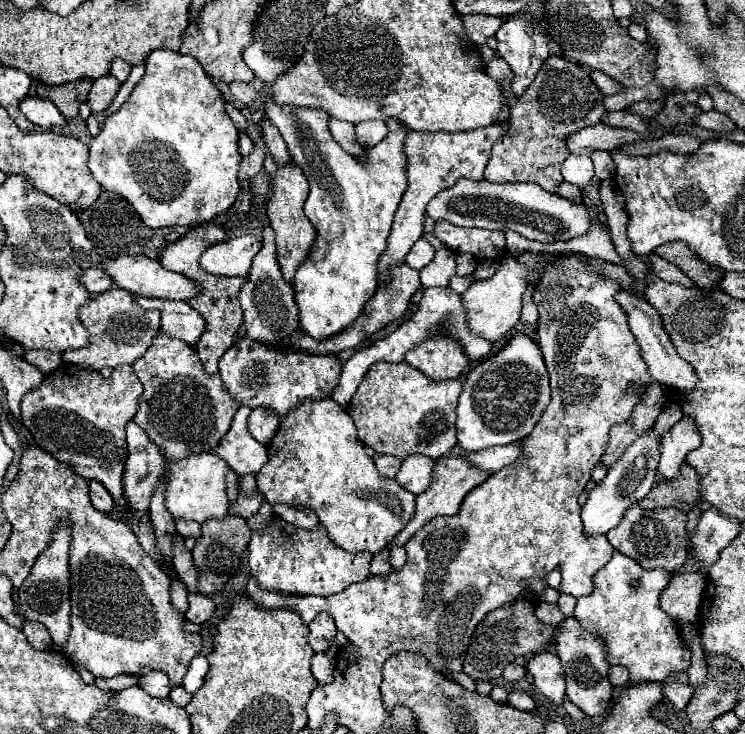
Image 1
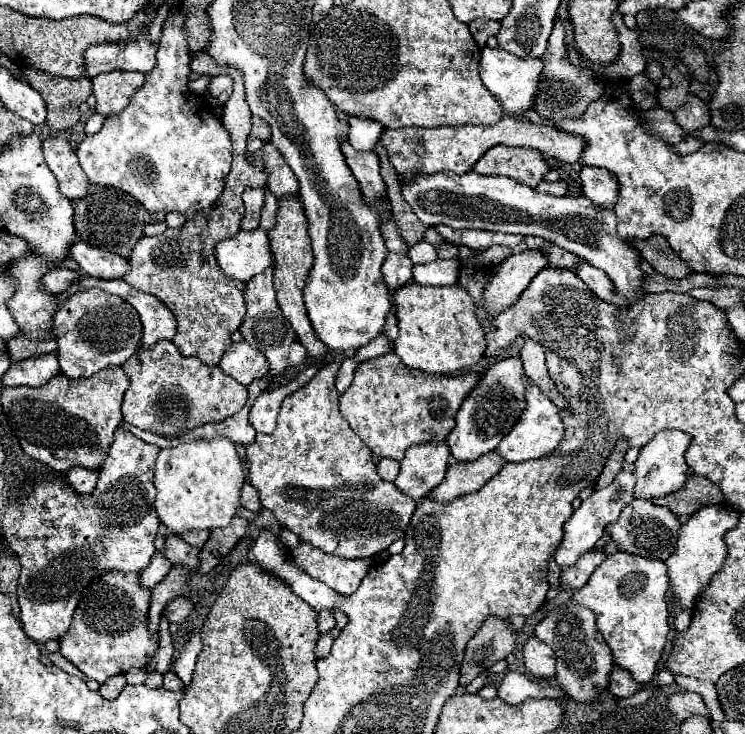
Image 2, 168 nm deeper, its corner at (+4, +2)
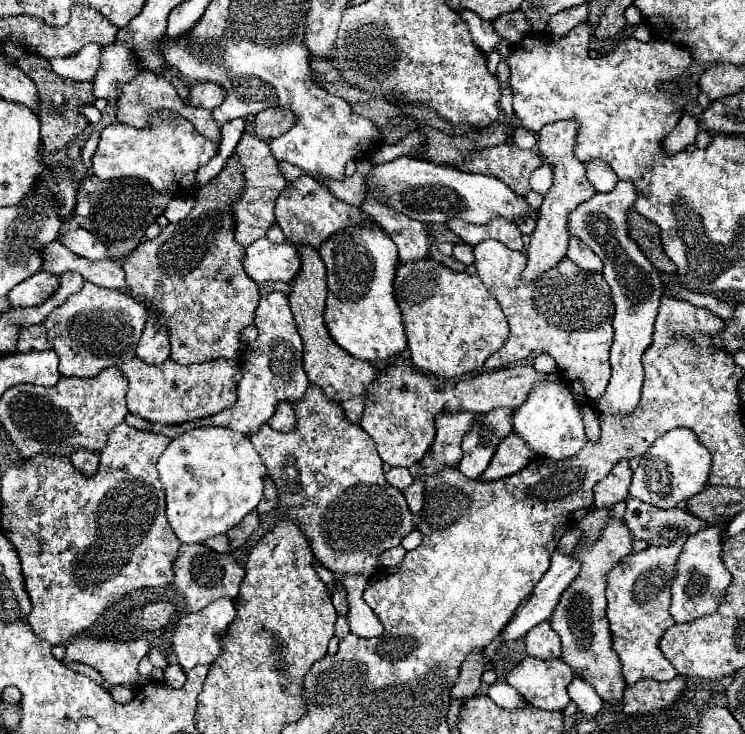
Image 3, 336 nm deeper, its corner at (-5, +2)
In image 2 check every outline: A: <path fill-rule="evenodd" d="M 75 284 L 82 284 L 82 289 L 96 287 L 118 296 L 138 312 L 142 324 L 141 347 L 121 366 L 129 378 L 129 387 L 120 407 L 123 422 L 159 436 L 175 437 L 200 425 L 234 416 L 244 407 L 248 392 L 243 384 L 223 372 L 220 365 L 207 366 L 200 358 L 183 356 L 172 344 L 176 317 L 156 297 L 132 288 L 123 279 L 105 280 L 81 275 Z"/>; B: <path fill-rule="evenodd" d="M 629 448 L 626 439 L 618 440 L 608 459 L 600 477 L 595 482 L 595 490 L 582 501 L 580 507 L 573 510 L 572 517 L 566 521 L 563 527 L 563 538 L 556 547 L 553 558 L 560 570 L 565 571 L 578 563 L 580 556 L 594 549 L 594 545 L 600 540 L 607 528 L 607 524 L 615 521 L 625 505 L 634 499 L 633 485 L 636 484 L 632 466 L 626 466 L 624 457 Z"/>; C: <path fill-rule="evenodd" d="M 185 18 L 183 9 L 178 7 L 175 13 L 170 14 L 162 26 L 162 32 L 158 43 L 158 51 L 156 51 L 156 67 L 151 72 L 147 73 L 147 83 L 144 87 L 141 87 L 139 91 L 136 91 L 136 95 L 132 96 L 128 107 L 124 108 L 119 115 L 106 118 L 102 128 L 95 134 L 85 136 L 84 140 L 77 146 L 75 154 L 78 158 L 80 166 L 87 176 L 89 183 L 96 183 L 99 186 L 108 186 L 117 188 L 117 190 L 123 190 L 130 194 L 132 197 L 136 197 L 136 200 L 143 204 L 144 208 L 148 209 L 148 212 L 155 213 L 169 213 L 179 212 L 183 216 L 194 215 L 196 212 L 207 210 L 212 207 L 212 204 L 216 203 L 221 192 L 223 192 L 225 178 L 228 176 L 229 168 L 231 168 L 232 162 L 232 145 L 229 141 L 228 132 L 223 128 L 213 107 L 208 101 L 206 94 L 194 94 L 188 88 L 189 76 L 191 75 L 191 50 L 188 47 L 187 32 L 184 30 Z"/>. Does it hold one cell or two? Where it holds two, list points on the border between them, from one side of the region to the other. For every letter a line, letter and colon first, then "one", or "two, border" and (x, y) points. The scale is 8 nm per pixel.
A: two, border (171, 340), (162, 339), (152, 347), (141, 347)
B: two, border (626, 467), (605, 486), (595, 489)
C: one

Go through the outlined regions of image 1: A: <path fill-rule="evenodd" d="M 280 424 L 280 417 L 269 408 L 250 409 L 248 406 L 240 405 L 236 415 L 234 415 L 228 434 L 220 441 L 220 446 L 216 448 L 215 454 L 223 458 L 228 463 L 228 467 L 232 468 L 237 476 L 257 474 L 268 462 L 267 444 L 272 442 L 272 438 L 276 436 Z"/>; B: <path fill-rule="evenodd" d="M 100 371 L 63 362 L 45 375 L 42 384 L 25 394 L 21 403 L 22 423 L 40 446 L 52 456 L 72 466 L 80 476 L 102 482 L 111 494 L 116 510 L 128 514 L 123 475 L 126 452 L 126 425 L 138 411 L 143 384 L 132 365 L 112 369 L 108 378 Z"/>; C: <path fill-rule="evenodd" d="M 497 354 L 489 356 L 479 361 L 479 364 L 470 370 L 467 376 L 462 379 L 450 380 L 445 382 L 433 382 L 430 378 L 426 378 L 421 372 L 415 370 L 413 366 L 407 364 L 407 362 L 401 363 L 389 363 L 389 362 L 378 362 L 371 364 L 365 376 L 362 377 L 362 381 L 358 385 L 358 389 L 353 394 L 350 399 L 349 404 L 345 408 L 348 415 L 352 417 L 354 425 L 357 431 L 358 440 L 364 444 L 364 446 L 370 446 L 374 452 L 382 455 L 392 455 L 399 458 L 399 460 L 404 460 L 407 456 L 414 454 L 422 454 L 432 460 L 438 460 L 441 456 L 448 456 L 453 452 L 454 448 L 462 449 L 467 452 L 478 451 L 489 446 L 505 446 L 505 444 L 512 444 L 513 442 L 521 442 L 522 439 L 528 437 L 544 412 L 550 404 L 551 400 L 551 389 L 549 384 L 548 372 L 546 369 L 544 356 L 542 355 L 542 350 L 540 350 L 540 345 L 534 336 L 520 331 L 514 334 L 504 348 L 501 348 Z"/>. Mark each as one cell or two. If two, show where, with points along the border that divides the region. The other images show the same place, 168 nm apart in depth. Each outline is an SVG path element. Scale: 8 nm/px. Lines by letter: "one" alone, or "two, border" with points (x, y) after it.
A: two, border (251, 409), (246, 419), (247, 431), (257, 441), (266, 445)
B: one
C: two, border (463, 380), (462, 389), (454, 411), (456, 415), (454, 427), (456, 430), (457, 447)

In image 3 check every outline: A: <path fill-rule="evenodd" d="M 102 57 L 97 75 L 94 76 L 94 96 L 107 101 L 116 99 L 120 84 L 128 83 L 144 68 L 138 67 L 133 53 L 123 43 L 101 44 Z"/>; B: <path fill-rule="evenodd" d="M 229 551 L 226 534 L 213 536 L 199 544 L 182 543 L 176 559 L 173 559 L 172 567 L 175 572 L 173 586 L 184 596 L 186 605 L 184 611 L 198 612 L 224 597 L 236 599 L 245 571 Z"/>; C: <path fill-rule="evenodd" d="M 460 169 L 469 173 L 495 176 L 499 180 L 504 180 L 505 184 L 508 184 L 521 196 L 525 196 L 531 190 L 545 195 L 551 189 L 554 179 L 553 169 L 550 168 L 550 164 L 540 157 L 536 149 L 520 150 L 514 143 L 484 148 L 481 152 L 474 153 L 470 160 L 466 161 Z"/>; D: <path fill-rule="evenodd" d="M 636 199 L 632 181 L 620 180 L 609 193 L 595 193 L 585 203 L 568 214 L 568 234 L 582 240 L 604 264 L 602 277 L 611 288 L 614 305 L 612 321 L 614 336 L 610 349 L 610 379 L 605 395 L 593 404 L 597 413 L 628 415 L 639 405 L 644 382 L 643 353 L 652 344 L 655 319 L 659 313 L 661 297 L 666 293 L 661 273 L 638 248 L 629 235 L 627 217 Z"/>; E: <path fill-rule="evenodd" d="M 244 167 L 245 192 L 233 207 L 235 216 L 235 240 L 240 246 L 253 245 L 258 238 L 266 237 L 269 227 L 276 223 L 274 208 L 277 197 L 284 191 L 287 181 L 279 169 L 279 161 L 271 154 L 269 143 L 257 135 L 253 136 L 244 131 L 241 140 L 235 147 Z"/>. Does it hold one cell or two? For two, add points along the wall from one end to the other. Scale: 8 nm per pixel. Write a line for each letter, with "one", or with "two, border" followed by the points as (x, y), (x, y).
A: one
B: two, border (202, 544), (207, 545), (214, 551), (228, 552)
C: two, border (545, 162), (529, 178), (532, 189)
D: one
E: one

